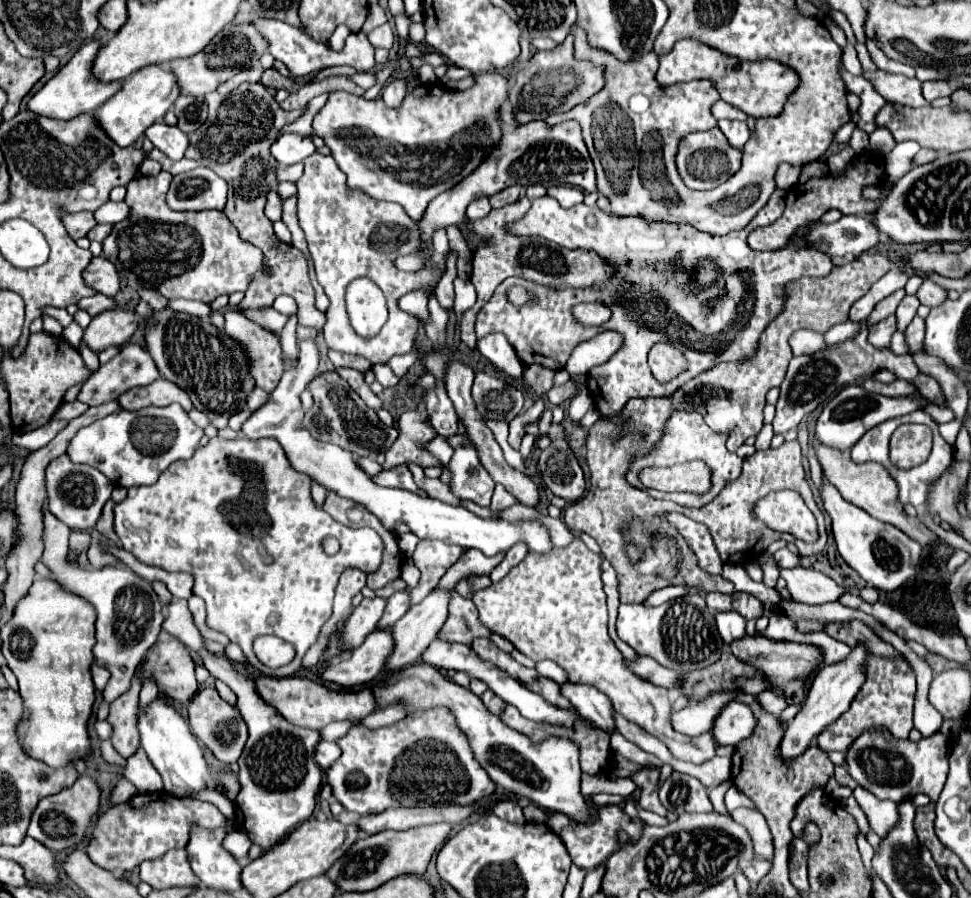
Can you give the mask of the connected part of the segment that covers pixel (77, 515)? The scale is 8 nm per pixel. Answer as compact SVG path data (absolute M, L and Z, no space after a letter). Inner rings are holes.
M68 454L58 456L46 468L46 488L48 488L48 510L72 530L92 530L102 514L102 506L110 500L114 486L102 476L102 472L74 464Z

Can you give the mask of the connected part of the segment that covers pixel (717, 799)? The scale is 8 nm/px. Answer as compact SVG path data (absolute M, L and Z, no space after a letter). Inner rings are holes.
M724 780L720 786L716 786L716 788L712 788L710 792L708 792L708 796L710 796L710 800L712 800L712 804L714 804L714 810L718 812L718 814L724 814L724 816L728 816L730 812L726 810L726 806L724 806L724 794L726 794L726 790L732 786L732 782L730 780Z

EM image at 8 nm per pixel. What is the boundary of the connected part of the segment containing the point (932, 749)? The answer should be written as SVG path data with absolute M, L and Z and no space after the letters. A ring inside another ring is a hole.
M864 732L850 746L846 754L846 764L850 776L880 800L902 802L924 792L936 803L948 776L948 756L950 738L942 732L922 738L920 742L896 740L892 736L886 736L886 732Z

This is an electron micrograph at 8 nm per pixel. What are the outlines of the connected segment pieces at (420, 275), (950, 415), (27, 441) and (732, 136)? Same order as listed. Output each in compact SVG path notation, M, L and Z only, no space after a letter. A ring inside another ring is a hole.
M314 152L304 160L304 174L296 182L298 186L298 222L306 234L308 250L316 268L316 278L322 284L326 296L330 298L330 308L326 312L328 322L324 326L324 338L328 348L360 354L372 364L386 364L396 354L408 354L414 350L418 334L418 318L398 308L398 298L410 290L424 288L436 280L430 262L420 272L400 272L394 266L398 256L410 254L420 248L420 230L404 208L394 202L384 202L366 196L362 190L352 190L346 184L346 174L336 166L332 156L322 156ZM368 276L386 294L390 318L382 328L382 334L366 340L354 334L350 320L346 316L344 292L348 282L354 278Z
M928 404L928 406L924 408L924 412L928 412L938 424L954 420L954 412L952 412L950 408L942 408L942 406L936 406L936 404Z
M50 420L50 424L34 430L34 432L28 432L28 434L14 434L12 436L12 442L18 446L18 448L24 448L24 450L38 450L42 446L46 446L62 428L66 426L66 420Z
M720 120L718 126L720 126L720 130L724 132L724 136L728 138L728 142L730 142L732 148L742 150L744 144L748 142L748 138L750 138L750 130L748 130L748 126L746 126L744 122L736 122L736 120Z

